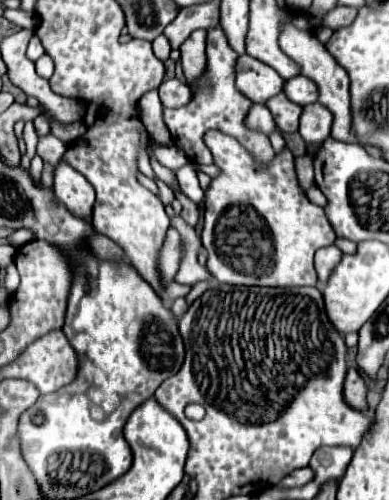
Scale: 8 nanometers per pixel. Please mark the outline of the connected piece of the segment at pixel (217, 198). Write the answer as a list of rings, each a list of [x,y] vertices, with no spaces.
[[[208,131],[204,135],[204,143],[206,147],[212,151],[214,155],[214,163],[222,169],[220,177],[212,179],[208,191],[206,191],[206,213],[204,213],[204,229],[202,229],[202,245],[204,249],[208,251],[208,261],[206,261],[206,267],[210,271],[212,277],[216,277],[216,281],[220,283],[230,283],[230,285],[264,285],[264,287],[302,287],[302,285],[316,285],[316,271],[314,271],[314,253],[316,249],[320,247],[326,247],[326,245],[332,245],[334,239],[336,239],[336,233],[334,229],[330,227],[328,219],[326,219],[326,213],[322,207],[314,205],[308,201],[306,193],[298,187],[298,181],[296,181],[296,173],[294,173],[294,157],[288,149],[284,149],[280,155],[274,157],[274,161],[264,167],[264,169],[256,169],[254,165],[254,159],[250,157],[250,153],[246,153],[246,149],[242,149],[242,145],[238,145],[238,141],[222,131]]]

